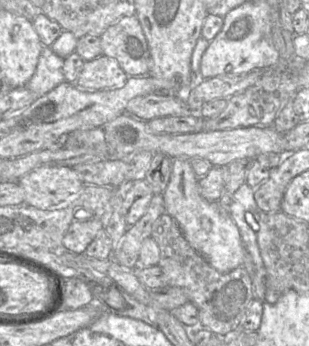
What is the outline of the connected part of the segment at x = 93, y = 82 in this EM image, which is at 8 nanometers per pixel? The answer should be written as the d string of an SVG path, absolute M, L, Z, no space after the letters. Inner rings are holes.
M101 55L84 63L75 84L83 89L102 91L121 87L128 78L114 58Z

